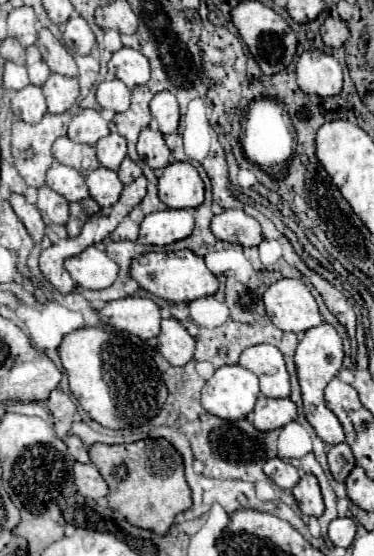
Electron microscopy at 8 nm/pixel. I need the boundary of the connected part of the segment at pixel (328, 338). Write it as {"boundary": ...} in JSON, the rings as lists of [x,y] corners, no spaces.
{"boundary":[[[323,321],[321,325],[305,331],[305,337],[299,341],[297,351],[295,351],[295,365],[297,365],[299,385],[301,385],[301,393],[303,393],[305,417],[313,425],[315,433],[329,445],[337,445],[337,443],[345,441],[343,427],[341,427],[339,419],[335,417],[335,413],[327,407],[325,395],[323,395],[327,383],[339,373],[341,363],[343,363],[343,339],[339,337],[339,333],[335,331],[335,327],[331,323]]]}

